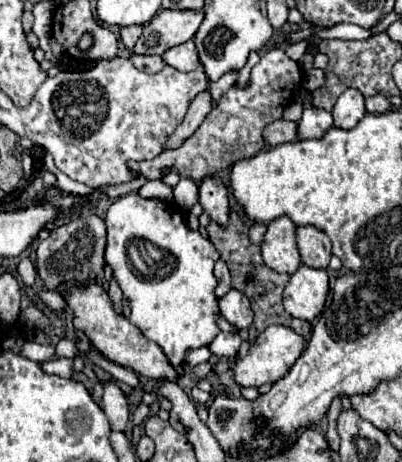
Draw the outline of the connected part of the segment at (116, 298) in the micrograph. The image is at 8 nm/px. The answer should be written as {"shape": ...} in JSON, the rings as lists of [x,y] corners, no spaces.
{"shape":[[[116,280],[110,282],[110,292],[108,292],[108,296],[110,296],[112,304],[114,304],[114,310],[116,310],[118,314],[122,314],[122,290],[118,288]]]}

